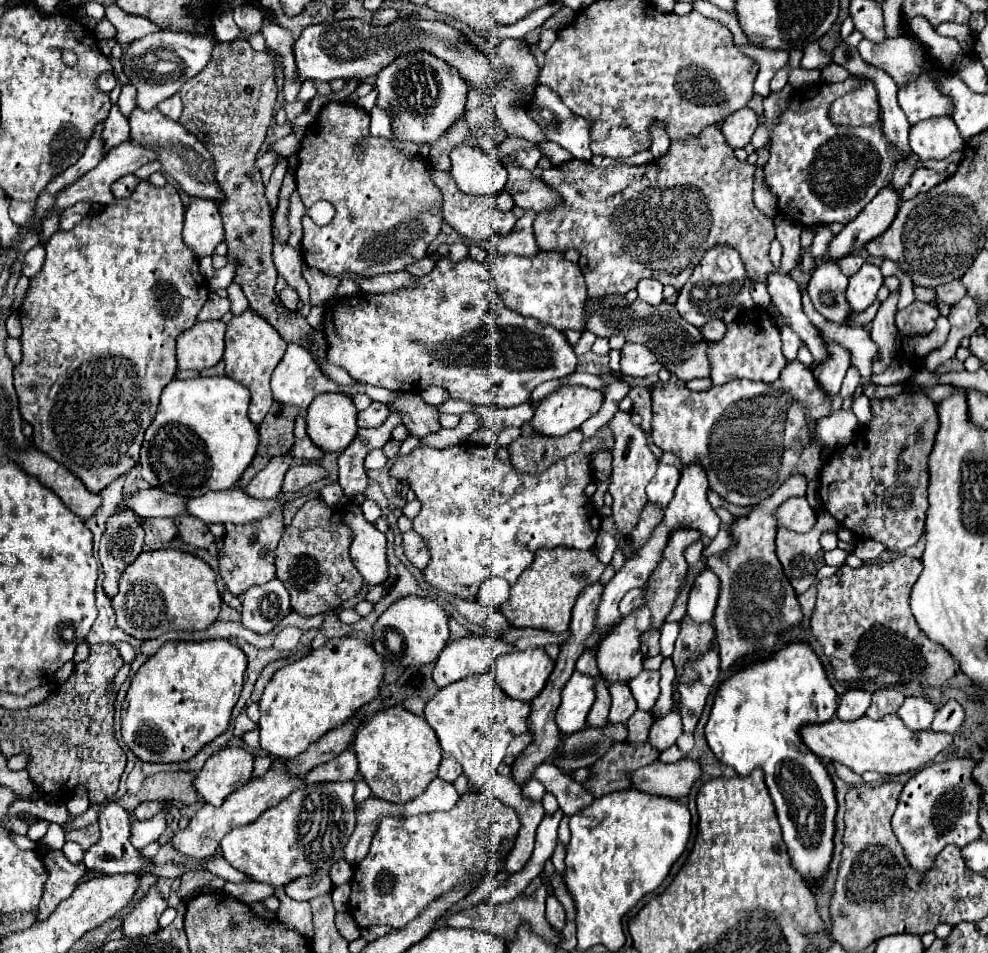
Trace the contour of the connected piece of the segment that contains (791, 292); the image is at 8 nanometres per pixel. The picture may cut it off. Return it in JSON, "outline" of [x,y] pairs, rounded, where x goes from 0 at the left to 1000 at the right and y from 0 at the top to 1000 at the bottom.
{"outline":[[[780,288],[776,296],[778,308],[780,308],[780,319],[793,334],[793,338],[815,359],[815,363],[823,371],[825,384],[835,382],[837,376],[837,365],[827,348],[827,344],[821,340],[821,336],[813,327],[811,319],[811,308],[809,308],[809,298],[801,290],[790,290],[790,288]]]}

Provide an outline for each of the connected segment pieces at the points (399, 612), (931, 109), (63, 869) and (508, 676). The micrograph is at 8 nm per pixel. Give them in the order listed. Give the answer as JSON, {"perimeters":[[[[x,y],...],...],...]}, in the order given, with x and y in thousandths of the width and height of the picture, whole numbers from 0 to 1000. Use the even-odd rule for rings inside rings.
{"perimeters":[[[[408,625],[404,630],[400,630],[380,653],[378,663],[376,663],[376,676],[380,680],[382,686],[386,686],[390,693],[404,697],[404,699],[414,699],[414,697],[432,697],[442,693],[444,684],[450,680],[452,672],[454,672],[454,659],[452,659],[452,651],[454,646],[450,644],[450,640],[432,630],[432,627],[424,627],[424,625]],[[392,661],[400,661],[408,667],[408,680],[406,686],[398,686],[390,680],[390,663]]],[[[926,80],[924,84],[912,88],[908,103],[922,132],[932,126],[965,118],[965,105],[961,105],[961,101],[956,101],[944,84],[936,84],[936,80]]],[[[37,886],[35,888],[44,907],[48,907],[48,925],[46,925],[46,936],[41,942],[41,949],[37,953],[37,965],[46,965],[46,961],[52,961],[52,957],[76,934],[78,923],[88,917],[88,911],[84,905],[74,907],[66,900],[62,892],[52,892],[48,888]]],[[[535,680],[507,688],[499,699],[499,707],[503,720],[513,730],[535,737],[539,730],[546,730],[560,699],[562,695],[550,680]]]]}

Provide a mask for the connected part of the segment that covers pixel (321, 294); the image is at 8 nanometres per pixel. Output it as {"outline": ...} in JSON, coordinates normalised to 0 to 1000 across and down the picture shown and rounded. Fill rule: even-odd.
{"outline":[[[307,277],[307,292],[311,294],[313,302],[315,302],[315,319],[317,321],[323,321],[327,319],[331,313],[339,311],[345,294],[339,292],[339,290],[329,290],[321,283],[315,283]]]}

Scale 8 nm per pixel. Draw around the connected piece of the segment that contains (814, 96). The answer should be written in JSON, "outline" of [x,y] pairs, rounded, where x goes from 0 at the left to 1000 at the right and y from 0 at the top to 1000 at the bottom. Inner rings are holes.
{"outline":[[[857,82],[855,86],[847,86],[847,88],[831,86],[827,90],[833,90],[833,92],[807,94],[801,101],[801,107],[799,107],[797,115],[790,120],[788,130],[782,136],[782,145],[780,145],[780,155],[778,155],[780,166],[774,174],[774,193],[786,206],[790,225],[801,227],[803,231],[807,231],[813,237],[843,235],[843,233],[857,235],[888,206],[888,201],[892,197],[896,197],[900,193],[902,183],[906,178],[908,162],[906,162],[904,153],[898,149],[892,134],[845,132],[837,124],[839,109],[845,103],[859,97],[861,92],[865,92],[867,90],[865,82]]]}

